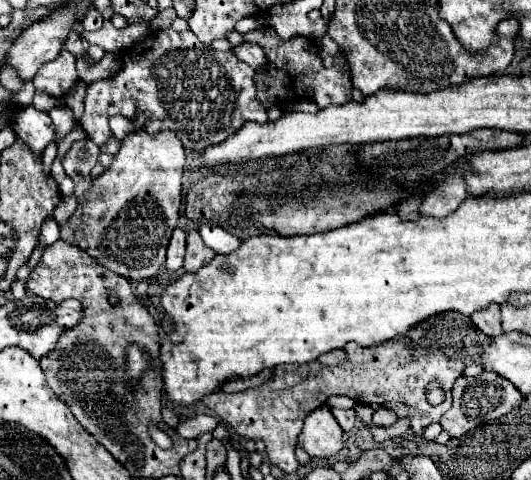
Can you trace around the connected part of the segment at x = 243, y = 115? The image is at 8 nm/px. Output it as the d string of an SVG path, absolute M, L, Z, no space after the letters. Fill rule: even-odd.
M167 28L167 30L161 30L161 32L153 34L153 36L149 36L149 38L145 40L143 50L139 50L139 48L141 48L141 44L137 44L137 48L131 48L131 50L123 56L123 62L125 62L125 64L123 64L123 68L121 68L115 76L103 78L103 80L97 80L97 82L91 82L91 84L87 86L85 112L83 112L81 120L79 120L79 126L87 132L87 136L89 136L97 146L103 146L105 142L109 142L109 140L113 138L113 132L111 132L111 128L109 128L109 118L111 118L111 116L117 116L117 114L121 114L121 116L125 116L125 118L135 118L139 112L143 112L145 118L147 118L147 120L145 120L145 128L147 128L151 134L155 134L157 130L169 128L169 130L173 130L173 132L179 136L179 140L183 142L185 148L195 150L195 152L203 150L203 146L207 146L207 144L219 144L219 142L223 142L229 134L233 134L237 128L241 128L243 122L249 122L249 120L259 122L259 124L267 122L267 110L265 110L265 106L263 106L263 104L259 102L259 98L257 98L257 86L255 86L255 80L253 80L255 70L253 70L249 64L245 64L243 60L239 60L233 52L217 52L217 50L213 50L209 44L199 42L197 36L195 36L191 30L187 30L187 32L175 32L173 28Z

